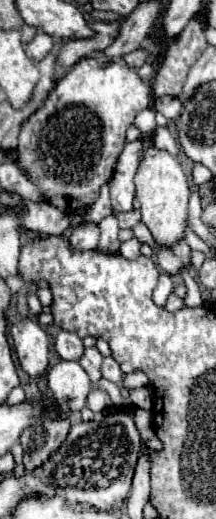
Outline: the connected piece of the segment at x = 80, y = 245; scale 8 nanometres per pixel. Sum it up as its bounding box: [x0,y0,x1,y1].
[70,223,100,251]

